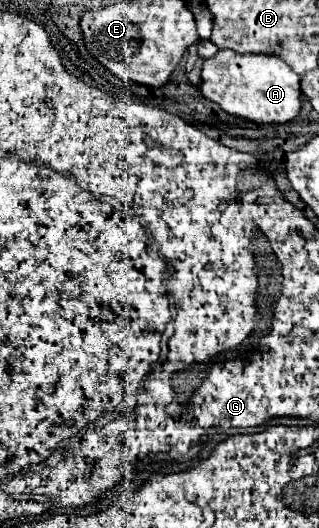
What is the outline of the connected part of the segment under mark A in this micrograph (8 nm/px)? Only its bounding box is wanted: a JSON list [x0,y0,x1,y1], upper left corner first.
[199,50,301,124]

